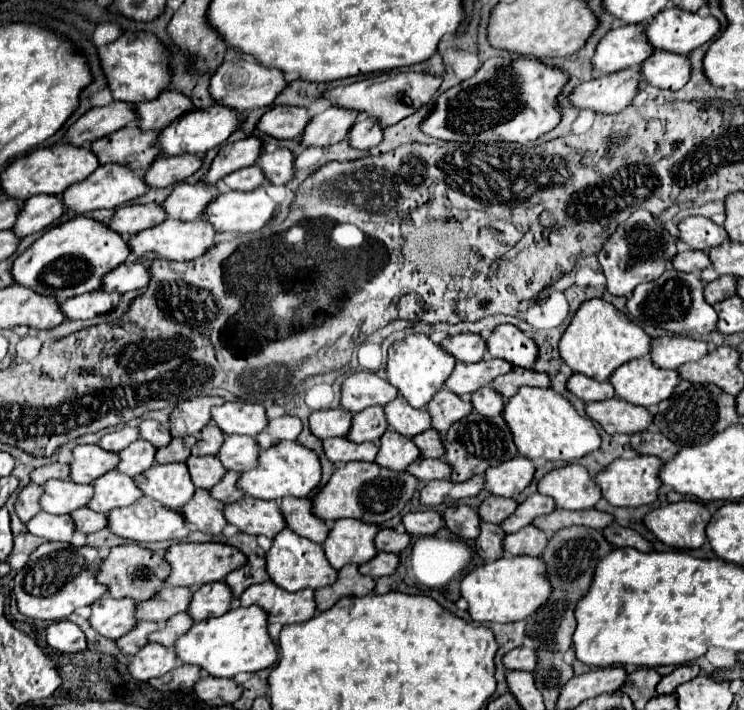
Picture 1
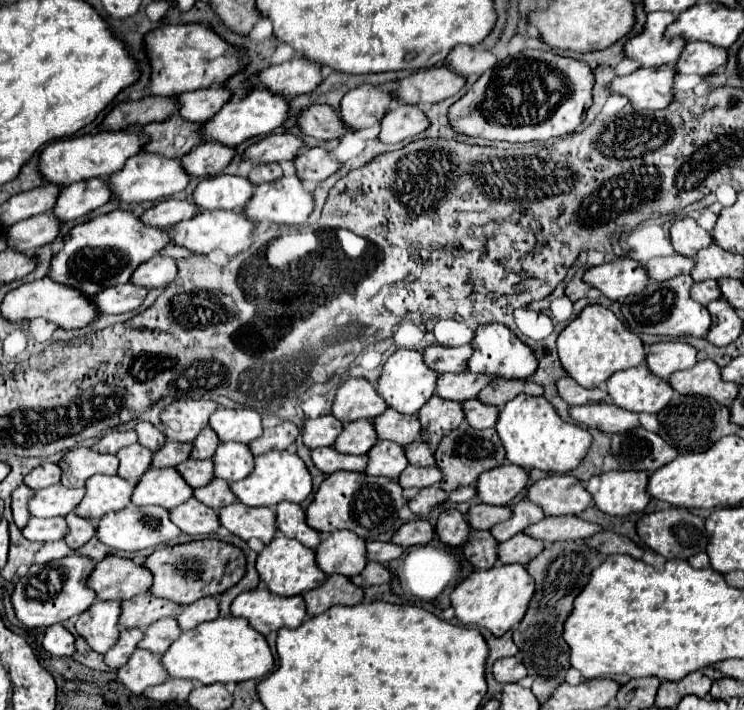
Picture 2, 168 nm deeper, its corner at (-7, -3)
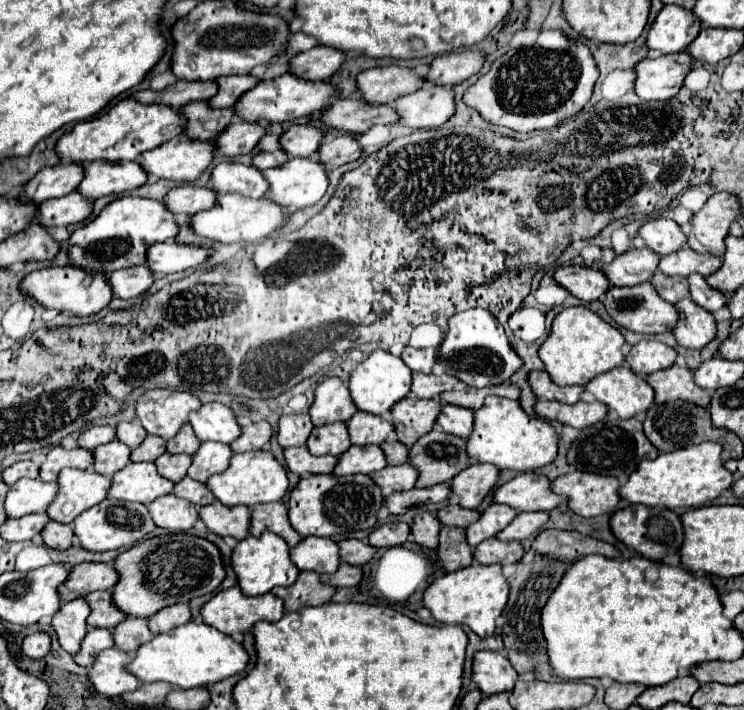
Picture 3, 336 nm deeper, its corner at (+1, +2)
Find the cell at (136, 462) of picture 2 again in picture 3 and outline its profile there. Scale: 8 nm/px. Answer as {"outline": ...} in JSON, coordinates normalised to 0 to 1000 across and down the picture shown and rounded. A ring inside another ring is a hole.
{"outline":[[[157,620],[130,628],[125,634],[125,642],[128,642],[125,659],[128,659],[128,665],[133,665],[138,670],[152,670],[157,662],[165,662],[173,654],[173,639],[176,639],[176,631]]]}

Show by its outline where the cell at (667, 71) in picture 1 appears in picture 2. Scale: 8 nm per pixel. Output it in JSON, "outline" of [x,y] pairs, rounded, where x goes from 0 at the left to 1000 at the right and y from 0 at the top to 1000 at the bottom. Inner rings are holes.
{"outline":[[[929,58],[921,63],[910,94],[910,103],[934,103],[934,106],[956,106],[966,94],[977,89],[977,69],[964,66],[945,58]]]}

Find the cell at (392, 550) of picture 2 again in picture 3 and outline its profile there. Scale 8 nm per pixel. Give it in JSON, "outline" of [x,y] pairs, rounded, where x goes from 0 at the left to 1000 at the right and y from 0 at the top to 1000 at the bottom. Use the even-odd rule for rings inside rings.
{"outline":[[[458,761],[456,763],[458,772],[458,789],[472,794],[472,797],[488,797],[493,792],[501,789],[501,783],[507,780],[504,769],[496,769],[493,763],[485,761]]]}

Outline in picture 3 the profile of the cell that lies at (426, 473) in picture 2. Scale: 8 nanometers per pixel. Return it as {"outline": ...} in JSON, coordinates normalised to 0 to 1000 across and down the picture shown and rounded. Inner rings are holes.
{"outline":[[[550,654],[539,656],[517,656],[509,665],[501,665],[499,673],[512,685],[523,690],[552,690],[560,679],[560,662]]]}

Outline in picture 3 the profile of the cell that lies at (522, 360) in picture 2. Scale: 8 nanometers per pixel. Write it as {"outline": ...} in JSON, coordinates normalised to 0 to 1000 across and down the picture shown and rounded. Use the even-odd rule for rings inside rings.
{"outline":[[[633,434],[606,445],[603,465],[590,490],[590,513],[595,513],[601,527],[614,530],[628,544],[649,546],[681,538],[700,518],[703,507],[684,485],[673,454],[668,454],[668,448],[649,434]]]}

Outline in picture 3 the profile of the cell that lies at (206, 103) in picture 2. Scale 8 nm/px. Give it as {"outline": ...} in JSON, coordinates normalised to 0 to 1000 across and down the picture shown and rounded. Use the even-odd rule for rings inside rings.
{"outline":[[[335,104],[332,107],[297,107],[292,113],[292,121],[294,121],[292,132],[286,138],[281,138],[278,144],[281,144],[281,149],[289,149],[289,152],[310,152],[316,146],[316,141],[327,130],[337,127],[343,118],[345,118],[345,110],[340,110]]]}

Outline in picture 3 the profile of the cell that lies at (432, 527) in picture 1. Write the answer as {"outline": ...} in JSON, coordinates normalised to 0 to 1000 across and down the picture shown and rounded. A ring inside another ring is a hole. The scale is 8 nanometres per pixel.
{"outline":[[[520,735],[499,749],[496,766],[504,772],[528,772],[544,766],[550,755],[552,755],[552,741],[547,735]]]}

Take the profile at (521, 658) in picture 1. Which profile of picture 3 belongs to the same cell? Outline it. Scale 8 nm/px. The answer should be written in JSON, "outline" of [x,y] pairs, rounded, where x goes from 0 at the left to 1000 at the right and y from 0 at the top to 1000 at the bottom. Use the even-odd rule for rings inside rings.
{"outline":[[[647,915],[636,927],[636,961],[649,977],[668,977],[690,972],[698,949],[690,944],[687,932],[671,918]]]}

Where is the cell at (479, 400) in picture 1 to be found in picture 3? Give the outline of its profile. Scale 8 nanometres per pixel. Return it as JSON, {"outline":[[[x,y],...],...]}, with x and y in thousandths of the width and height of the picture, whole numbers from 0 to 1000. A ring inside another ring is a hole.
{"outline":[[[595,572],[590,583],[590,600],[612,614],[628,617],[636,606],[636,577],[625,577],[620,572]]]}

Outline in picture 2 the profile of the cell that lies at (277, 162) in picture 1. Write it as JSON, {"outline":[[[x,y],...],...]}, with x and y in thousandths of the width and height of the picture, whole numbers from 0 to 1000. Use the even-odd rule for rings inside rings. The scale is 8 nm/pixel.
{"outline":[[[421,207],[410,215],[405,215],[397,224],[397,232],[399,232],[399,246],[405,246],[405,252],[423,255],[423,258],[445,249],[448,244],[453,244],[461,235],[461,230],[456,224],[450,224],[434,207]]]}

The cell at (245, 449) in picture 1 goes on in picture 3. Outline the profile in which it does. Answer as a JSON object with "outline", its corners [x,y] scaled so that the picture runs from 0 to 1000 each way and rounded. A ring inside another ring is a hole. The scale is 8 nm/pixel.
{"outline":[[[273,623],[265,639],[259,639],[259,654],[254,659],[254,670],[276,679],[281,670],[300,665],[313,645],[310,628],[297,623]]]}

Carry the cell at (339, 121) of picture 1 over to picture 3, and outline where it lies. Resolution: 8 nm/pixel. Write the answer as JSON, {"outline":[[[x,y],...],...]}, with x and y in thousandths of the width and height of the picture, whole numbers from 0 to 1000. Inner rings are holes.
{"outline":[[[515,93],[499,96],[480,107],[480,132],[493,146],[528,146],[534,138],[569,121],[569,110],[550,96]]]}

